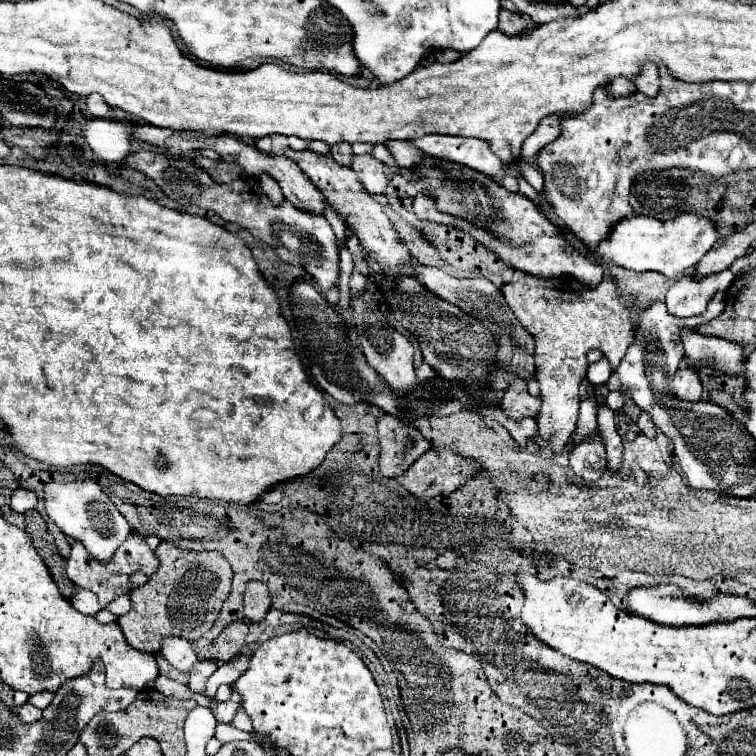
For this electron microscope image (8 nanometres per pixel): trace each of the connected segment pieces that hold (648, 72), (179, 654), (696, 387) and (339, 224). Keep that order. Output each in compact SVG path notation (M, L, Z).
M646 60L644 64L642 64L642 70L640 70L640 74L638 76L634 76L632 78L632 82L634 82L634 86L636 86L636 90L638 92L642 92L642 94L646 94L646 96L656 96L658 94L658 90L660 90L660 76L658 76L658 66L654 64L654 62L650 62L650 60Z
M166 636L162 640L158 652L180 672L190 672L192 664L198 660L192 650L192 644L184 638L176 638L176 636Z
M680 368L672 378L670 394L684 402L698 402L702 398L702 384L698 380L698 372L692 368Z
M331 207L326 209L324 216L332 226L336 238L343 242L347 227L345 221Z

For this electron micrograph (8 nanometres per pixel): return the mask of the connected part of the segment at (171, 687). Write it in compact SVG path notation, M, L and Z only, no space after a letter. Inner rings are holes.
M158 674L158 680L152 682L152 688L158 690L158 692L162 692L164 696L176 696L176 698L194 700L194 702L204 704L204 706L210 704L210 698L208 698L208 696L196 694L196 692L192 692L188 686L182 686L180 682L174 682L174 680L170 680L168 676L162 676L162 674Z

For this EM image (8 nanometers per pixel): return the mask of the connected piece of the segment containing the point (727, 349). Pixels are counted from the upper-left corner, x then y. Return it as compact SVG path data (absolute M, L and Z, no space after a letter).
M682 328L680 336L684 342L686 358L716 366L718 370L726 372L728 376L736 376L736 378L742 376L746 358L742 356L740 344L726 342L726 340L714 338L714 336L702 336L692 328Z

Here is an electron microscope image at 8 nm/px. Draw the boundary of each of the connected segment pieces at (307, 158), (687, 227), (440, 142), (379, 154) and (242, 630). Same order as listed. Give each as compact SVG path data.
M286 148L284 156L290 158L290 160L294 160L302 168L302 172L308 174L308 178L314 182L314 186L318 186L318 190L326 198L330 198L330 202L334 204L334 208L342 208L342 212L346 212L346 216L350 216L350 228L354 230L354 234L362 242L368 258L378 264L380 272L384 272L386 276L394 276L394 278L400 278L402 274L416 278L416 272L414 272L414 268L410 264L412 262L410 250L398 238L398 234L392 228L392 222L382 212L382 206L378 202L374 202L374 198L366 192L366 188L362 186L362 182L358 180L358 176L356 176L354 170L350 170L348 166L340 166L330 156L314 154L312 150L296 152L292 148Z
M678 214L674 220L656 220L650 216L632 216L614 226L610 238L602 240L596 248L596 254L612 260L618 266L624 266L634 272L660 272L668 278L682 274L684 270L698 264L698 260L712 248L716 242L716 226L696 214Z
M422 136L412 140L412 144L424 154L468 166L486 176L502 178L502 186L506 186L510 192L518 192L518 182L504 174L502 162L490 152L490 148L486 148L486 144L482 144L482 140L458 136Z
M374 144L374 148L372 148L372 156L374 156L374 158L378 158L380 162L388 164L388 166L396 166L394 158L390 156L390 152L386 150L386 146L384 146L384 144Z
M234 620L226 626L226 630L220 632L220 636L206 648L198 650L200 660L232 660L238 656L246 644L248 636L248 624L244 620Z

